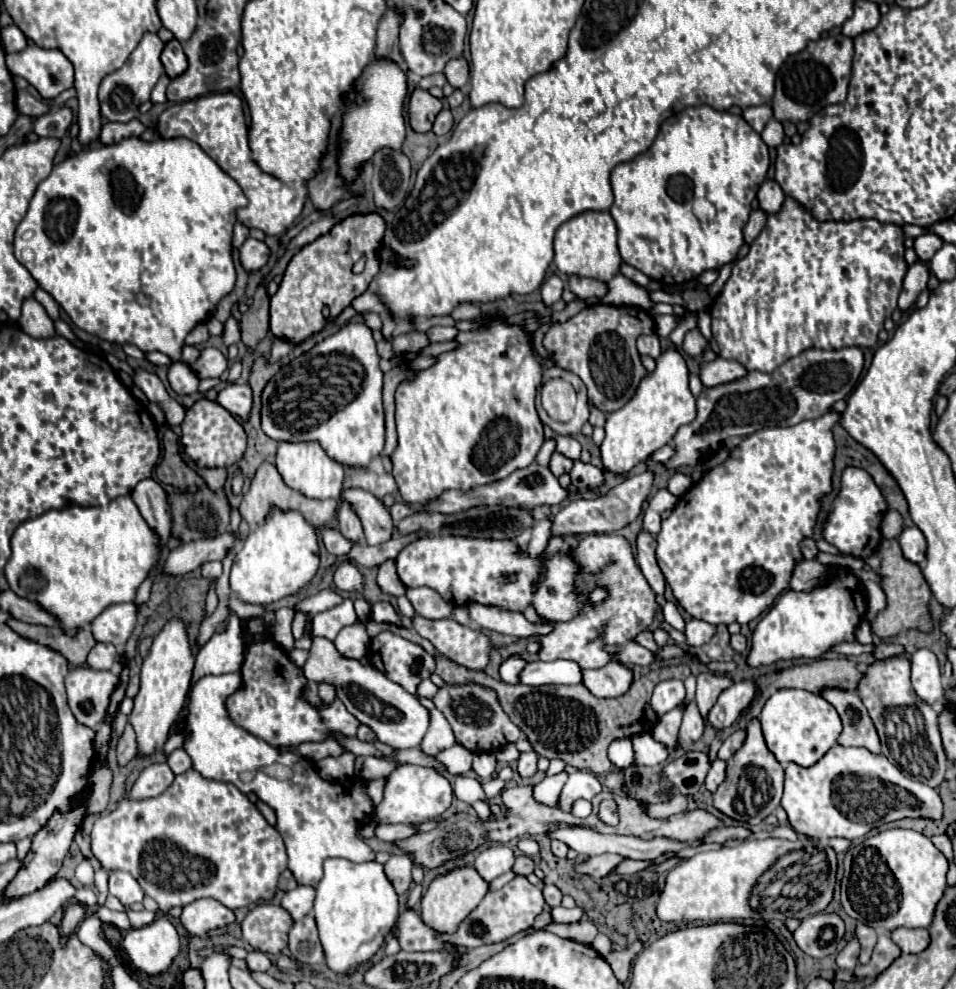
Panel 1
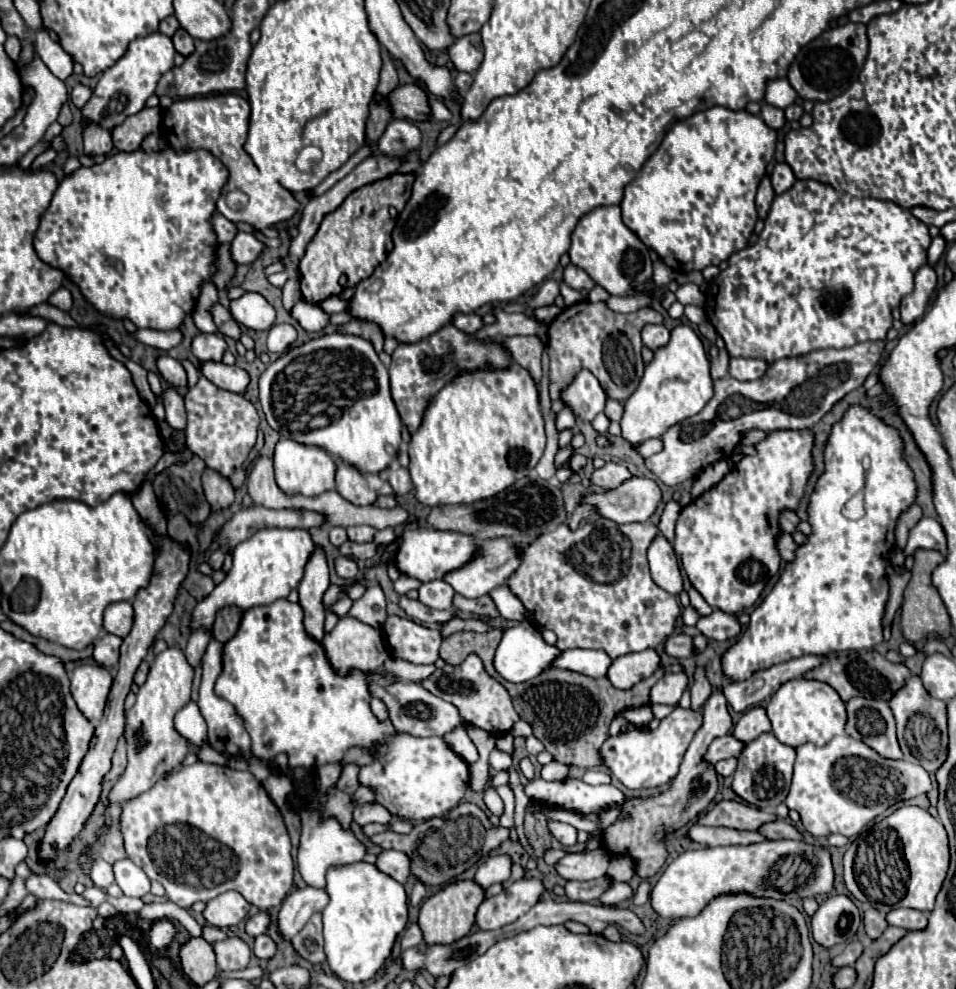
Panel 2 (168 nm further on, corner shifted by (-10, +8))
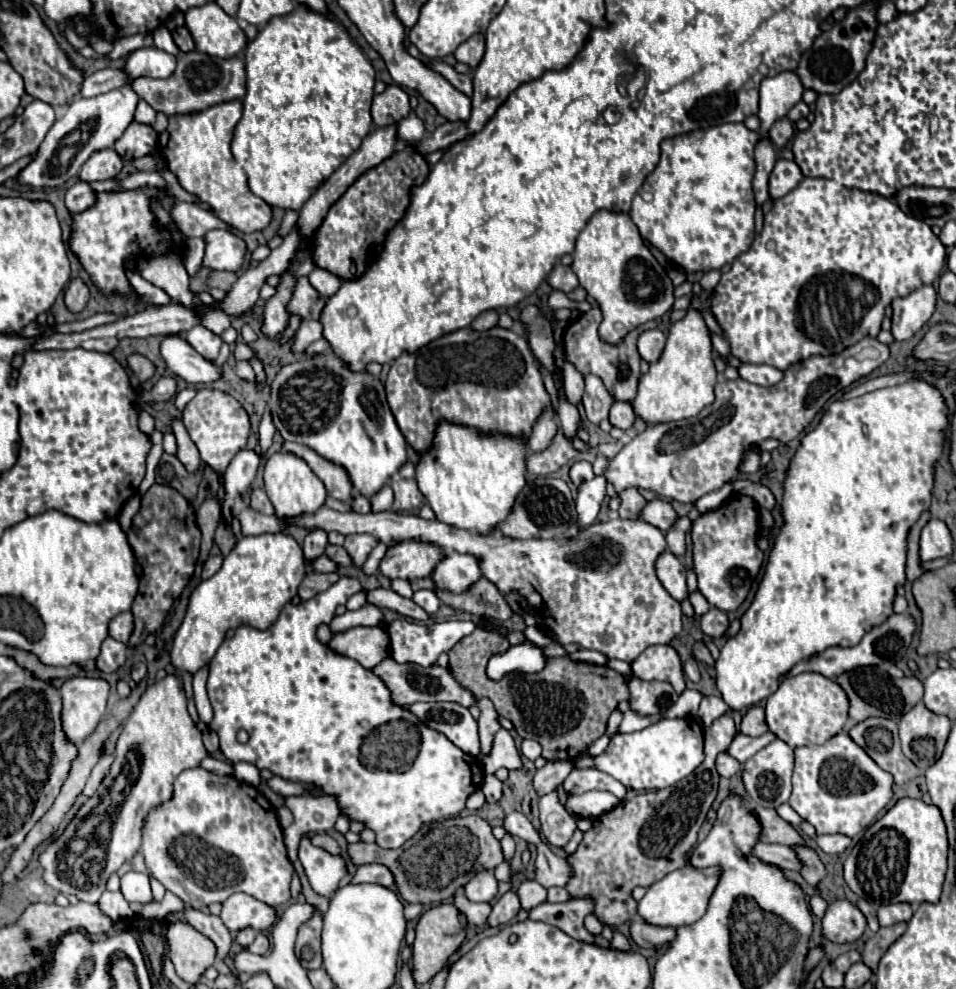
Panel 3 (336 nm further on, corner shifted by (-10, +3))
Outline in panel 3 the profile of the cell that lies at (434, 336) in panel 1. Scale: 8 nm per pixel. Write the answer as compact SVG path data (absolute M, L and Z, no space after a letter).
M487 310L487 312L483 312L483 314L479 314L475 320L473 320L473 324L471 324L471 328L473 330L491 330L495 324L497 324L497 320L499 320L499 314L495 312L495 310Z

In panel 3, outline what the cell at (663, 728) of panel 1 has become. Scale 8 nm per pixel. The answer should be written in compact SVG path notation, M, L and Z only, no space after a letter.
M661 718L659 722L631 734L615 734L607 746L607 750L597 758L579 758L577 766L597 766L599 770L611 774L619 780L625 788L633 790L661 790L673 786L675 782L689 776L701 762L705 760L703 754L703 728L697 718Z

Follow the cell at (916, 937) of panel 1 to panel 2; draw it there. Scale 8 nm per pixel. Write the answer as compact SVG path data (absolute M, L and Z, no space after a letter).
M895 909L887 915L887 923L895 927L903 927L907 931L925 931L927 929L927 915L915 909Z

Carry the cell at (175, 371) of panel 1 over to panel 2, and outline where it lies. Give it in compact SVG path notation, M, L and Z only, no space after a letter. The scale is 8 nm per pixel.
M163 355L163 357L159 357L157 367L159 367L161 377L163 377L171 387L187 387L187 373L185 373L183 365L181 365L177 359Z

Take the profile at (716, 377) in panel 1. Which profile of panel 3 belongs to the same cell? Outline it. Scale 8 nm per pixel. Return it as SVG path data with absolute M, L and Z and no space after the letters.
M741 364L739 374L743 380L757 386L775 386L783 378L783 372L769 364Z

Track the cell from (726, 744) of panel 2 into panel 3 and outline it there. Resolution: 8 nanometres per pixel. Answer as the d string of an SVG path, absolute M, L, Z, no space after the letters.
M765 732L759 738L751 738L745 734L737 734L729 746L729 754L733 758L737 758L741 764L747 762L753 754L757 754L761 748L765 748L769 742L773 742L777 736L773 732Z

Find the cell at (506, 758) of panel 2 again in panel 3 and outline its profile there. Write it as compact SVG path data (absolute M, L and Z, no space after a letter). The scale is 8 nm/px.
M487 774L487 776L485 776L481 790L483 790L485 800L487 800L489 804L495 804L495 802L501 800L501 794L503 794L503 792L501 792L501 782L499 782L493 774Z

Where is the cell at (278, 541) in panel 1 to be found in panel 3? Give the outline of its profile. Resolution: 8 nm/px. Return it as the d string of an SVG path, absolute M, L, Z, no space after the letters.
M281 532L243 536L225 556L219 572L203 580L189 596L185 618L173 638L171 664L177 672L195 674L207 666L221 646L225 632L237 626L267 630L281 608L297 596L297 586L305 576L305 558L301 546Z

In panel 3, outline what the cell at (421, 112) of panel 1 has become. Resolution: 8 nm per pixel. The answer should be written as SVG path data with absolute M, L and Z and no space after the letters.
M391 84L385 88L385 92L377 94L373 98L371 106L371 118L375 126L389 126L397 124L401 118L405 118L411 112L409 98L403 92L403 88Z

